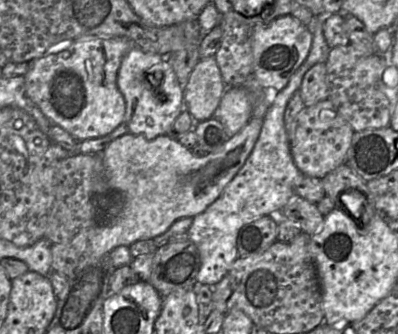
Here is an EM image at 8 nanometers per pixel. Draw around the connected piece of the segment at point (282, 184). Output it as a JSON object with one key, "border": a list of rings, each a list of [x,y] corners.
{"border":[[[315,16],[310,25],[313,40],[306,60],[291,76],[287,86],[269,99],[260,135],[246,162],[220,196],[193,218],[187,235],[200,254],[201,265],[197,274],[199,283],[215,286],[220,282],[239,257],[237,237],[240,229],[263,216],[276,216],[296,196],[295,189],[303,174],[291,154],[284,113],[291,97],[299,91],[305,73],[315,64],[326,60],[330,48],[323,35],[323,18]]]}

